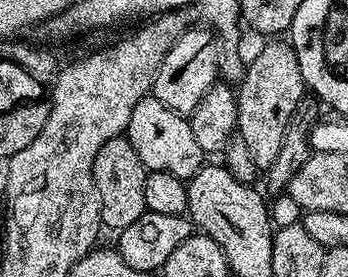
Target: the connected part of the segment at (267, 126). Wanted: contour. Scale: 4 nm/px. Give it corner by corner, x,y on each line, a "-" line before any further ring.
270,41
266,48
246,67
246,76
242,84
237,84
238,92
238,130
242,143
248,145
248,153
252,157
255,168
271,167
280,154
280,145
284,141
284,129
296,109
296,105
304,98
307,90
306,82
300,73
300,61
296,61
294,48
286,41

